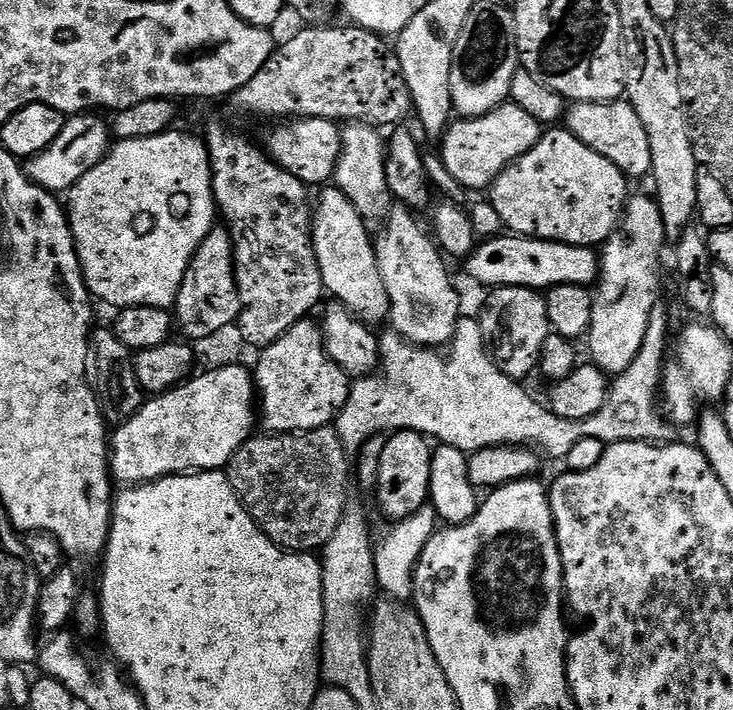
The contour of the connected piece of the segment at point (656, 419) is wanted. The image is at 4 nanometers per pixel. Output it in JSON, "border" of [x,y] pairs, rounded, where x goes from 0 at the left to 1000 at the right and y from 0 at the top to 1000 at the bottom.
{"border":[[[902,420],[896,423],[892,437],[887,437],[887,459],[881,459],[881,476],[876,476],[876,493],[870,493],[870,501],[865,504],[865,510],[859,510],[859,515],[854,515],[854,521],[847,530],[839,531],[834,537],[829,548],[829,559],[827,566],[821,572],[821,577],[816,577],[810,583],[805,583],[805,589],[798,592],[774,592],[772,589],[761,589],[761,583],[756,583],[752,573],[735,569],[723,554],[714,545],[716,544],[711,537],[698,535],[690,527],[685,527],[685,521],[679,521],[679,515],[671,507],[671,501],[666,497],[666,490],[660,486],[660,477],[658,476],[658,459],[653,449],[630,448],[625,454],[622,461],[622,469],[617,477],[617,483],[610,486],[608,494],[602,499],[599,494],[587,490],[574,490],[572,487],[563,487],[543,472],[543,469],[529,465],[518,473],[518,517],[516,523],[505,530],[490,531],[475,548],[475,563],[469,569],[469,576],[464,579],[462,586],[456,593],[456,601],[461,617],[467,623],[471,637],[476,639],[490,638],[492,630],[501,620],[506,620],[508,615],[517,614],[520,611],[533,611],[536,608],[572,608],[580,615],[588,617],[591,621],[600,625],[613,625],[619,628],[625,634],[630,634],[636,638],[645,638],[656,635],[660,631],[674,631],[682,627],[700,627],[700,628],[730,628],[744,642],[775,642],[786,630],[790,628],[795,620],[820,620],[820,627],[828,628],[832,625],[842,625],[843,623],[876,623],[883,625],[885,623],[911,623],[918,618],[917,607],[920,607],[918,599],[909,590],[907,582],[903,579],[902,570],[898,568],[898,559],[903,552],[903,537],[906,532],[906,515],[909,511],[909,500],[906,494],[913,494],[914,479],[911,485],[911,428],[910,421]]]}

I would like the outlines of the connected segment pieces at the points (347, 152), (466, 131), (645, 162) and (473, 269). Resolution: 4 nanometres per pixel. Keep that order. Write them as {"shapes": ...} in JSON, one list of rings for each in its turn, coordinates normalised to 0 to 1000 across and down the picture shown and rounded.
{"shapes":[[[[484,172],[476,173],[465,185],[467,211],[456,249],[457,263],[464,265],[472,279],[477,279],[483,296],[488,296],[499,313],[523,311],[535,285],[527,251],[527,197],[513,186],[517,185],[512,179]]],[[[694,144],[660,163],[628,166],[613,173],[611,185],[603,193],[606,204],[600,208],[600,220],[606,224],[607,239],[630,263],[666,268],[685,245],[685,239],[722,214],[737,199],[738,190],[739,176],[723,166],[718,155]]],[[[855,139],[834,141],[831,146],[782,145],[772,158],[772,183],[783,189],[789,200],[805,206],[805,211],[821,217],[821,223],[832,223],[832,228],[838,228],[838,234],[843,234],[854,249],[883,249],[889,241],[881,177],[876,177],[876,166],[870,166],[865,149]]],[[[703,330],[662,337],[645,349],[636,372],[640,386],[652,399],[662,400],[666,408],[681,404],[746,408],[768,400],[802,406],[814,399],[819,386],[819,361],[812,348],[795,349],[754,338],[727,338],[723,332]]]]}

